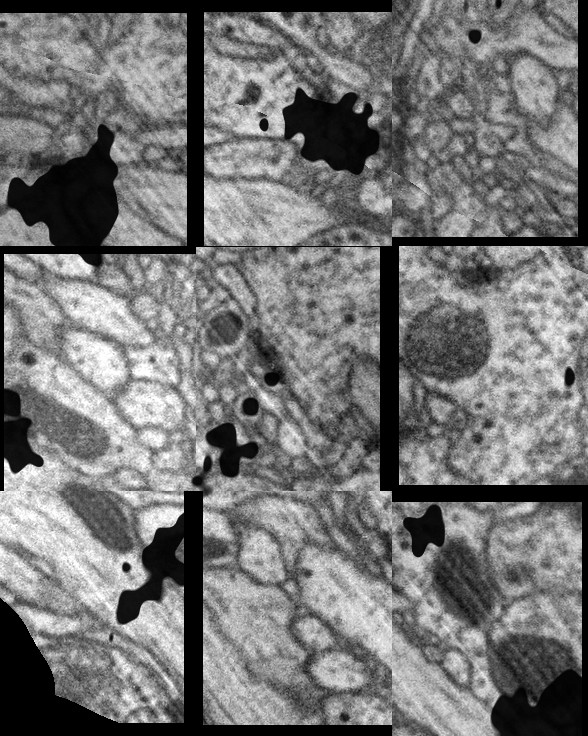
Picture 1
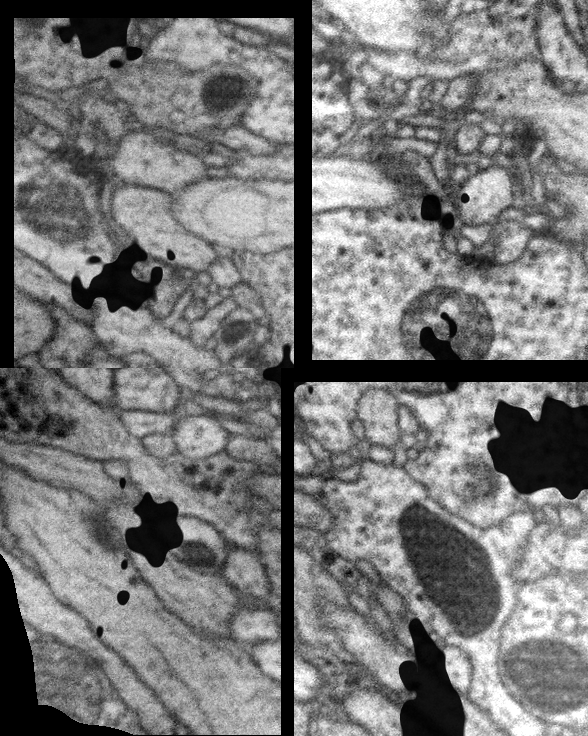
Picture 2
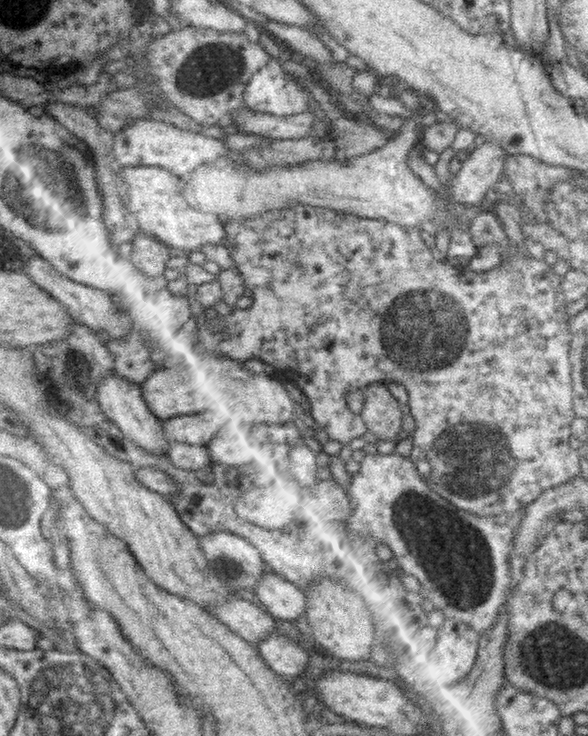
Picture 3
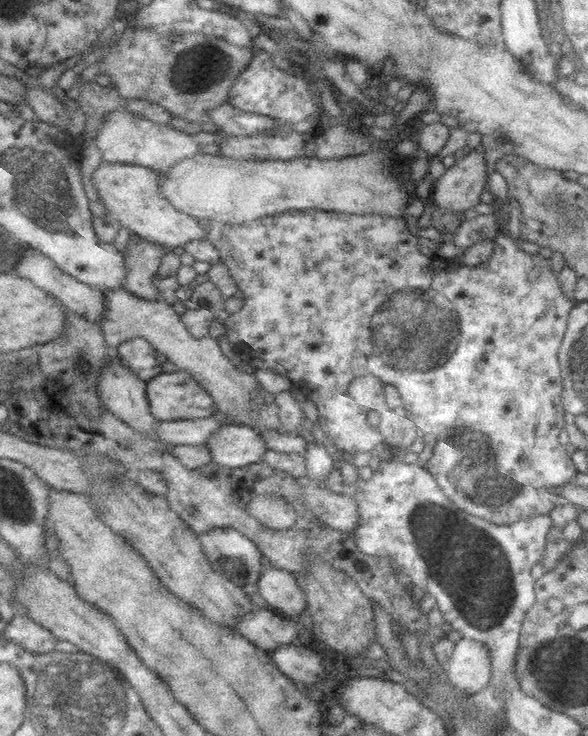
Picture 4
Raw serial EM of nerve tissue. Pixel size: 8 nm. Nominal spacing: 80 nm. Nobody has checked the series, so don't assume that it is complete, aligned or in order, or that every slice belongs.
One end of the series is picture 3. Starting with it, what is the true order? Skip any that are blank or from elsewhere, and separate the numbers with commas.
3, 4, 2, 1

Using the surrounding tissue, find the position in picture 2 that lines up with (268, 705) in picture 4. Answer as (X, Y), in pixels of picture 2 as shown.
(241, 695)

